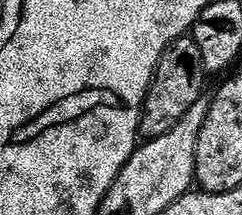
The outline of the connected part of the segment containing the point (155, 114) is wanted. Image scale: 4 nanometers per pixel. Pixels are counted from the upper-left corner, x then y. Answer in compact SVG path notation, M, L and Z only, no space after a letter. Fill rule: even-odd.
M191 35L177 37L168 50L160 56L156 75L148 88L148 97L140 115L139 136L144 139L161 137L175 129L180 121L200 100L200 92L204 89L204 60L202 51L198 51L198 43L194 43Z

